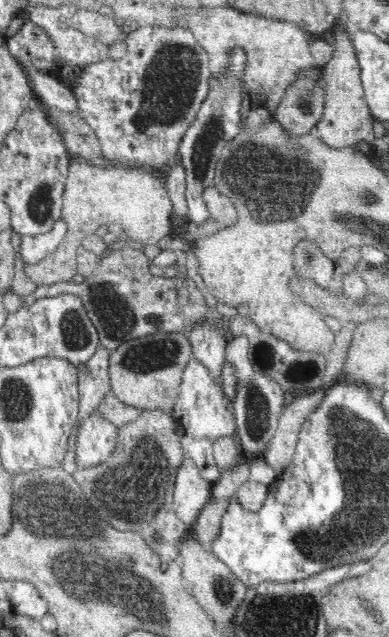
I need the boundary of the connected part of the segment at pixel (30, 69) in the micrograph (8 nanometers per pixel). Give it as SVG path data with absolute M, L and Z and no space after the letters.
M32 62L21 64L28 75L32 91L39 100L57 110L78 113L80 109L73 92L67 87L59 87L59 83L53 79L53 73L52 77L49 77L49 74L43 75L39 69L33 67Z

